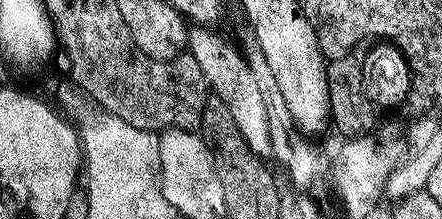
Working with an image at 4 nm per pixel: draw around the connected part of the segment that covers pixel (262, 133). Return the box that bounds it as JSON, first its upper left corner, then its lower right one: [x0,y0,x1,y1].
[187,30,270,158]

